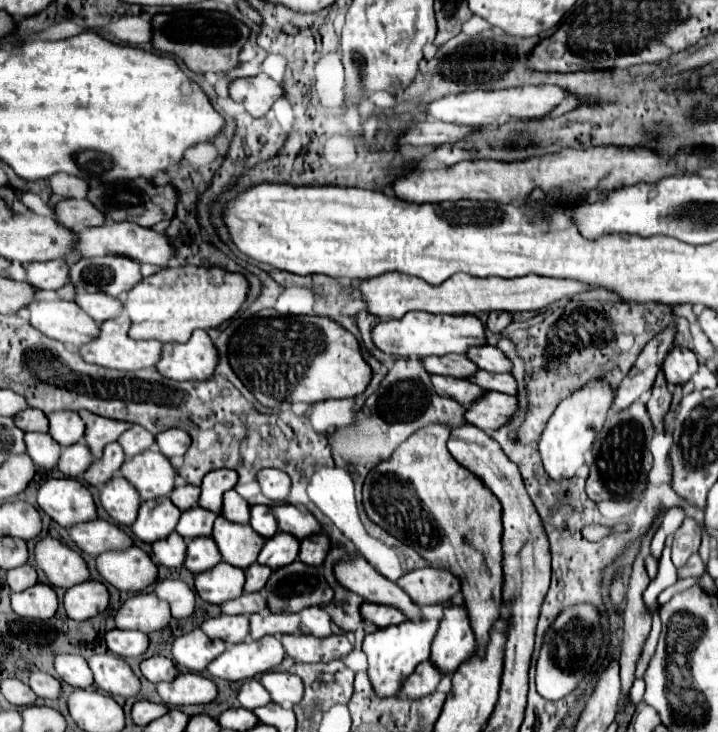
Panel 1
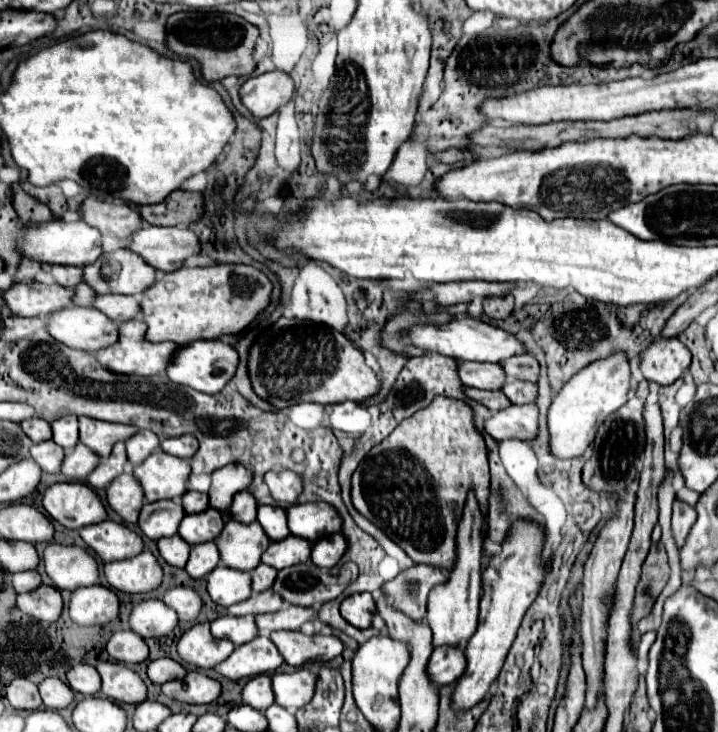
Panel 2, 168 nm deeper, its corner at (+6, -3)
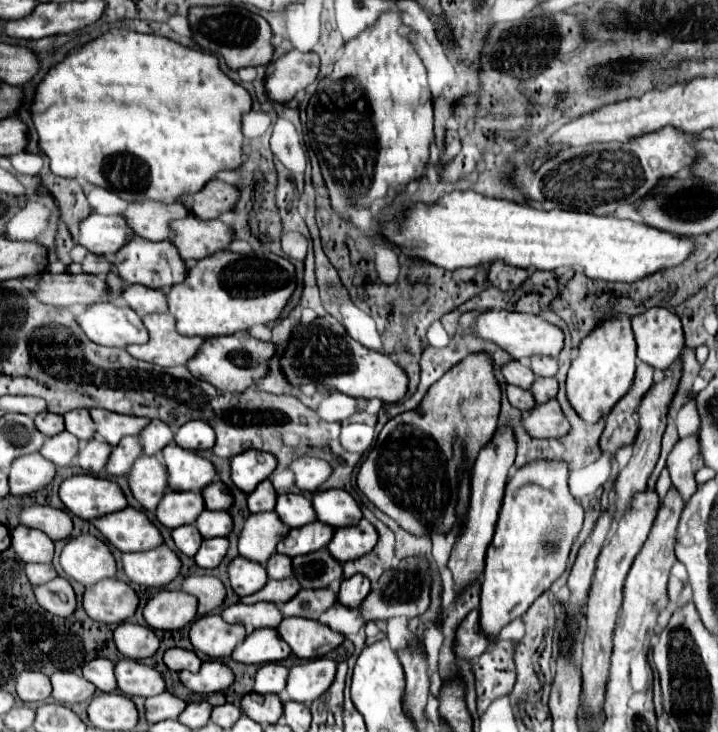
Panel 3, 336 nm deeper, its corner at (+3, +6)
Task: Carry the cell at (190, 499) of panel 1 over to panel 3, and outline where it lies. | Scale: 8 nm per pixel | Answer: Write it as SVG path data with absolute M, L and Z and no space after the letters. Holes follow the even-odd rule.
M221 480L211 482L203 490L203 498L205 498L205 506L209 510L229 510L233 506L233 496L231 496L229 488Z

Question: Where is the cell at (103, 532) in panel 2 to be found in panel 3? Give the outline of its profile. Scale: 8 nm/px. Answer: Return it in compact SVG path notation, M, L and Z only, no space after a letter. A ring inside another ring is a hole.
M131 506L107 514L103 518L97 518L93 520L93 524L121 552L151 550L163 544L163 536L159 528L145 516L143 510Z

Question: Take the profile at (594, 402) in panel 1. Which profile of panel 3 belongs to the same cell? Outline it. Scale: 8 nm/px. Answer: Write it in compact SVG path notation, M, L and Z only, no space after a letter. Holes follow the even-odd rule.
M611 316L611 320L603 320L595 332L589 332L587 338L581 340L567 374L567 398L583 420L597 422L601 416L607 416L611 406L631 388L637 360L635 350L629 316Z

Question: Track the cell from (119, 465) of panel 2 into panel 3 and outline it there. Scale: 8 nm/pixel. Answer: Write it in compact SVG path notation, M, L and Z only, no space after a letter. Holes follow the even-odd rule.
M125 436L115 448L113 454L107 462L107 472L111 476L123 476L127 472L131 472L131 464L135 464L135 460L143 454L143 448L139 444L139 438L135 436Z

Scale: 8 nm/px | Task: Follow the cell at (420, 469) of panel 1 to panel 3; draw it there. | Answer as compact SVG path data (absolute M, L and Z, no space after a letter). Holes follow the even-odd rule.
M475 352L467 356L467 360L455 364L455 368L451 368L451 372L443 376L443 380L439 380L429 388L419 408L397 414L383 426L373 450L369 452L367 460L359 470L357 484L361 492L367 496L369 502L373 502L387 516L395 518L397 524L411 534L433 534L433 532L449 534L457 522L455 506L457 506L459 466L465 464L461 460L463 450L467 448L469 456L467 462L473 464L477 452L491 440L497 428L499 406L501 406L501 386L493 374L491 356L485 352Z

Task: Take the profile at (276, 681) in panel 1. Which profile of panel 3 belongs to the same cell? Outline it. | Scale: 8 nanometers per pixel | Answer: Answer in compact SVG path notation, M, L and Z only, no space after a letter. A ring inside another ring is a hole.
M317 658L305 664L297 664L289 670L287 694L295 702L311 704L333 684L337 662L331 658Z

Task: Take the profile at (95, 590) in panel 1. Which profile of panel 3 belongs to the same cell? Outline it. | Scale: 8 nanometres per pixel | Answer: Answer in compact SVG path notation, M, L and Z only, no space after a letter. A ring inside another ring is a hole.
M109 578L85 590L83 606L87 614L97 622L121 624L135 614L139 596L129 584L117 578Z

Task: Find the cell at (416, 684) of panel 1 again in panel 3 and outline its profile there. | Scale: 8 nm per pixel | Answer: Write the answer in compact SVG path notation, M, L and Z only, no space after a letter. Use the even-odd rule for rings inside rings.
M471 610L467 618L461 622L461 626L457 628L455 654L473 660L479 658L489 648L489 644L491 640L479 628L479 610Z

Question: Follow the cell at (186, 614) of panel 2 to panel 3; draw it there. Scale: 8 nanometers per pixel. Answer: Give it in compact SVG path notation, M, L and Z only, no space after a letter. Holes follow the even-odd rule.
M189 576L183 582L183 590L197 596L199 616L213 612L225 600L225 586L217 576Z

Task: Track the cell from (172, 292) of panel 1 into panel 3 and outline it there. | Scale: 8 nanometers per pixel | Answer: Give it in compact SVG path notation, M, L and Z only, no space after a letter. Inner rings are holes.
M221 250L197 262L187 262L187 278L167 290L169 312L185 336L225 336L249 330L255 324L275 322L293 296L295 266L277 254L235 254Z

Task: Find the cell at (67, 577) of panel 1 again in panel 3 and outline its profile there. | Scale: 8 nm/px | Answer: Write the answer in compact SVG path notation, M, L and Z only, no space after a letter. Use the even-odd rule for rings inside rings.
M75 536L61 552L65 574L83 586L97 584L103 578L115 578L117 562L109 546L95 536Z

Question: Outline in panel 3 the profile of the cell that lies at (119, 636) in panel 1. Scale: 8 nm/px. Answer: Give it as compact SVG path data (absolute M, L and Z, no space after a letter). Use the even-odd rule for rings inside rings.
M123 622L115 628L115 646L123 656L133 660L143 660L157 652L159 638L147 626Z

